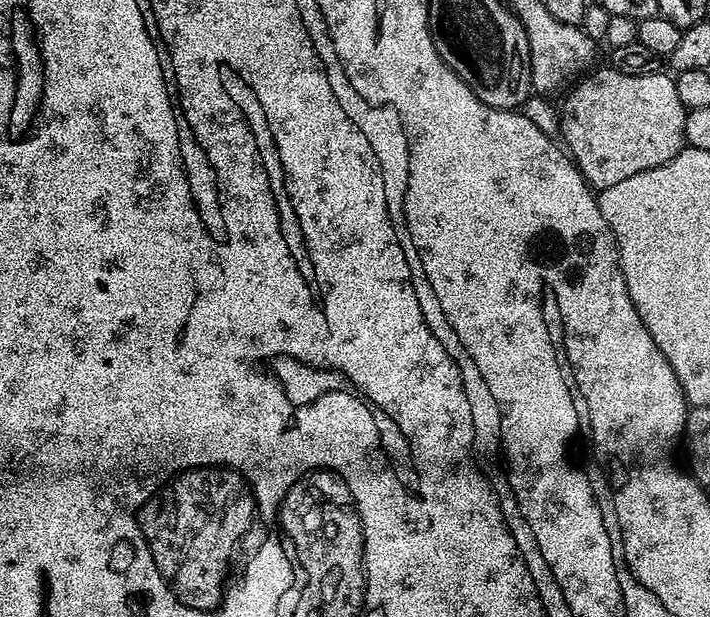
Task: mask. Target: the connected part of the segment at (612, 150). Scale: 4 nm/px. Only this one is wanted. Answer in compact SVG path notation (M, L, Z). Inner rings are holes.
M611 66L598 68L585 75L575 85L577 88L565 98L564 110L562 108L559 113L559 135L564 136L563 147L567 155L571 156L572 163L583 174L585 184L593 189L603 190L631 178L634 174L642 174L642 170L654 170L654 166L662 166L673 160L686 146L684 143L686 109L682 106L682 98L678 98L675 79L667 71L622 74Z

